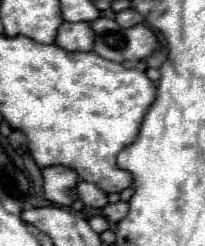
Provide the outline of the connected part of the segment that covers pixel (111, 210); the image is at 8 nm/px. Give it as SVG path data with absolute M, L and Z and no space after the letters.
M116 202L116 204L106 204L102 208L102 216L108 218L110 222L120 222L128 214L128 204L126 202Z

